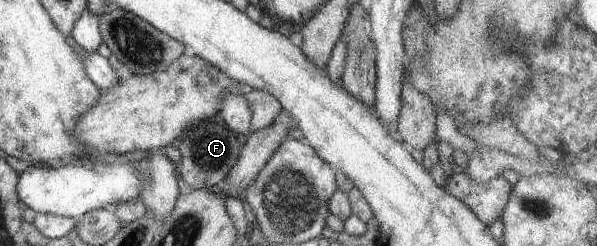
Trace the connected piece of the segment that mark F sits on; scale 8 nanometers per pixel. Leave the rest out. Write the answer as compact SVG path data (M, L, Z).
M217 118L194 122L193 126L188 126L174 143L180 153L180 163L176 165L176 173L193 190L219 185L236 163L242 142L242 138L236 132L229 130Z

